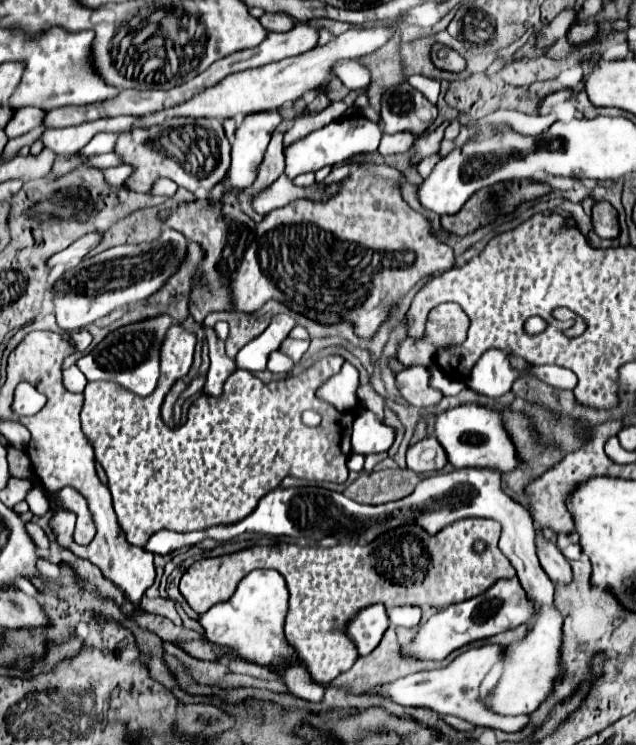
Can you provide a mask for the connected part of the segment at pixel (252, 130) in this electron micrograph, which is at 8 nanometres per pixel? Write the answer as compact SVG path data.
M259 111L259 113L251 113L245 117L243 125L235 131L235 143L231 147L231 171L225 183L219 183L217 187L213 187L213 191L209 193L209 199L221 199L225 189L241 189L241 187L249 187L253 183L253 179L257 177L257 165L261 163L261 155L265 153L265 147L269 145L269 139L273 135L273 131L277 129L277 125L283 121L281 111Z

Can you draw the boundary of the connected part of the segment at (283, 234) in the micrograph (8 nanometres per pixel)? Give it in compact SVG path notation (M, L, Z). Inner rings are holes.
M363 163L359 167L355 167L351 171L351 175L345 179L345 185L341 189L339 195L335 195L333 199L325 201L325 203L313 203L313 201L307 201L307 199L299 199L299 201L293 201L289 203L287 207L283 209L275 209L271 211L269 215L263 217L263 221L255 223L249 215L245 215L237 205L231 205L231 203L223 203L223 201L209 201L209 199L197 199L197 201L185 201L181 203L175 211L161 211L159 213L159 219L171 227L171 229L177 229L181 231L189 241L199 241L205 249L205 259L203 263L199 265L199 271L195 275L195 289L193 289L193 295L191 295L191 317L201 323L205 319L205 315L209 311L217 311L217 309L231 309L235 307L237 311L245 311L245 313L253 313L257 311L265 299L281 299L289 309L297 311L297 313L305 313L309 319L315 319L319 323L339 323L339 321L351 321L355 325L355 333L369 339L375 331L377 331L377 325L381 325L387 317L387 307L391 303L395 303L397 299L401 299L421 277L425 275L433 275L437 271L445 271L445 269L451 269L453 267L453 249L445 243L441 243L433 231L431 231L431 223L429 219L425 219L421 213L413 211L407 201L401 197L401 183L405 181L403 173L397 171L395 167L389 167L389 165L375 165L375 163Z

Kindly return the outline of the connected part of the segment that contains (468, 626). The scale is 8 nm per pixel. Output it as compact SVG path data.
M517 577L499 579L485 593L481 593L469 601L453 603L453 605L445 607L443 611L437 611L425 625L419 627L417 637L409 645L403 645L403 655L417 657L417 659L443 659L451 651L455 651L471 641L487 639L501 631L527 623L535 615L533 611L537 611L537 607L533 601L529 601L529 597L525 595L525 589L521 587Z

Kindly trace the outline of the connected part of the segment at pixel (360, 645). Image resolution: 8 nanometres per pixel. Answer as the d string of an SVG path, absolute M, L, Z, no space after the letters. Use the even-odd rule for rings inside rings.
M373 603L357 611L345 623L345 635L355 643L359 657L363 657L369 655L379 645L387 627L389 627L387 607L383 603Z

